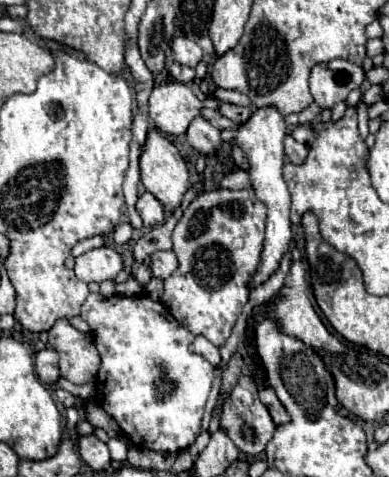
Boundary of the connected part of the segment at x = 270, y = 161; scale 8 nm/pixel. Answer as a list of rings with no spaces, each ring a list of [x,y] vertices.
[[[275,107],[257,109],[249,121],[239,129],[235,141],[243,149],[247,161],[249,161],[249,179],[253,185],[253,191],[257,199],[261,199],[267,205],[267,229],[265,229],[265,243],[261,251],[261,261],[257,271],[253,273],[253,279],[249,281],[249,289],[255,289],[263,285],[277,269],[283,259],[283,255],[289,251],[289,243],[293,239],[293,225],[289,221],[289,205],[291,197],[285,185],[285,179],[281,175],[283,163],[285,163],[285,151],[283,151],[283,139],[287,135],[287,125],[283,121],[283,115]]]

